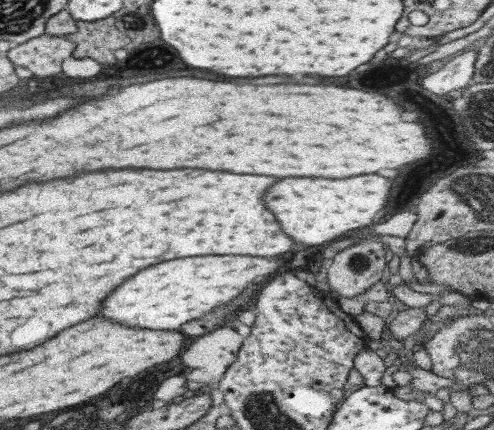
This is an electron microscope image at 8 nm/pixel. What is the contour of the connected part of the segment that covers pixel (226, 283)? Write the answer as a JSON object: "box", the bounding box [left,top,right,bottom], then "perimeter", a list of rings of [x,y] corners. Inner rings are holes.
{"box":[97,255,281,331],"perimeter":[[[207,255],[207,257],[187,257],[171,259],[147,267],[135,273],[131,279],[123,281],[111,295],[97,315],[109,317],[117,323],[129,327],[145,329],[167,329],[175,331],[183,323],[205,315],[217,305],[225,305],[235,299],[249,283],[273,277],[281,269],[281,259],[263,259],[263,257],[233,257],[233,255]]]}

